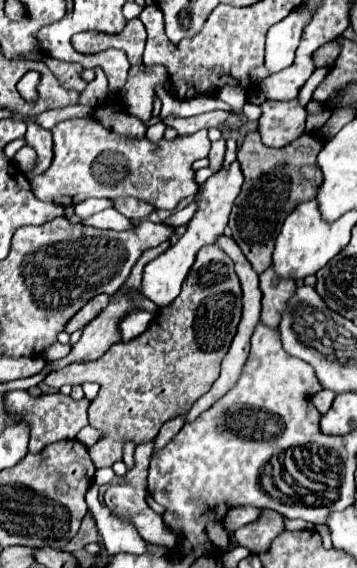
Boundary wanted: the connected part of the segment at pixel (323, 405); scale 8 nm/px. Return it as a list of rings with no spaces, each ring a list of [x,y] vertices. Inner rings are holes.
[[[319,390],[317,394],[313,394],[311,398],[309,398],[309,402],[321,412],[321,414],[325,414],[329,408],[331,408],[331,404],[333,404],[333,398],[335,398],[335,394],[333,392],[327,392],[327,390]]]

